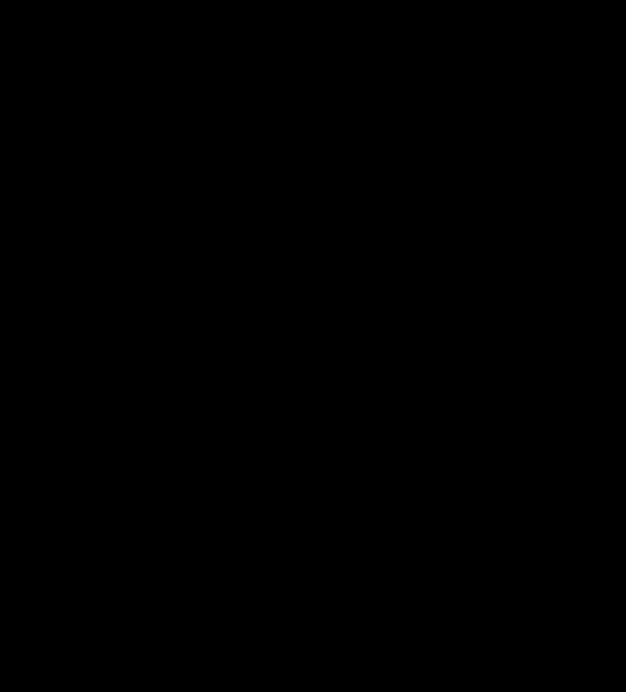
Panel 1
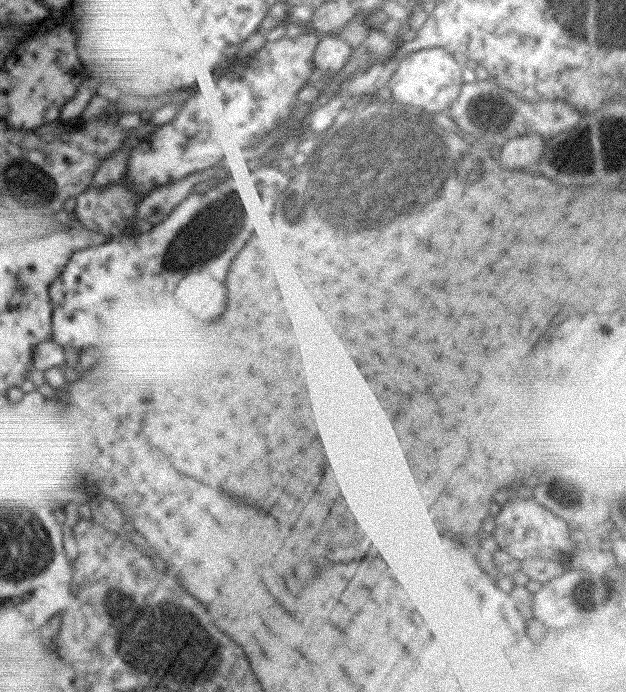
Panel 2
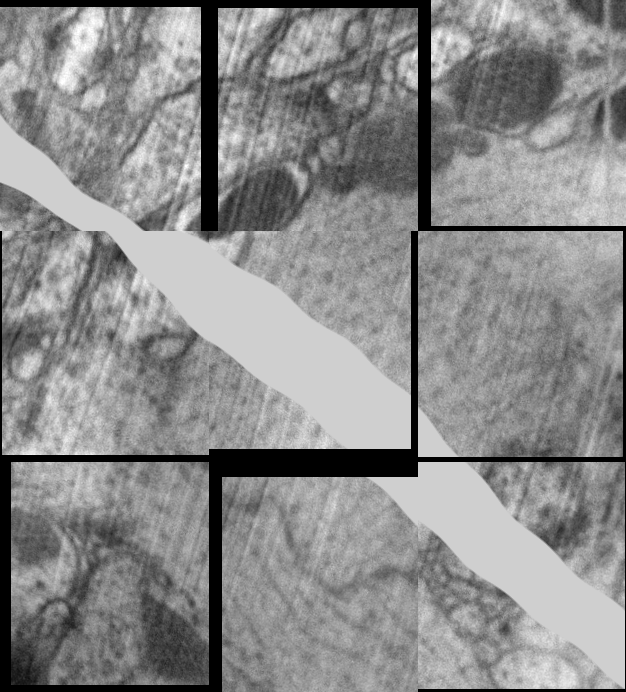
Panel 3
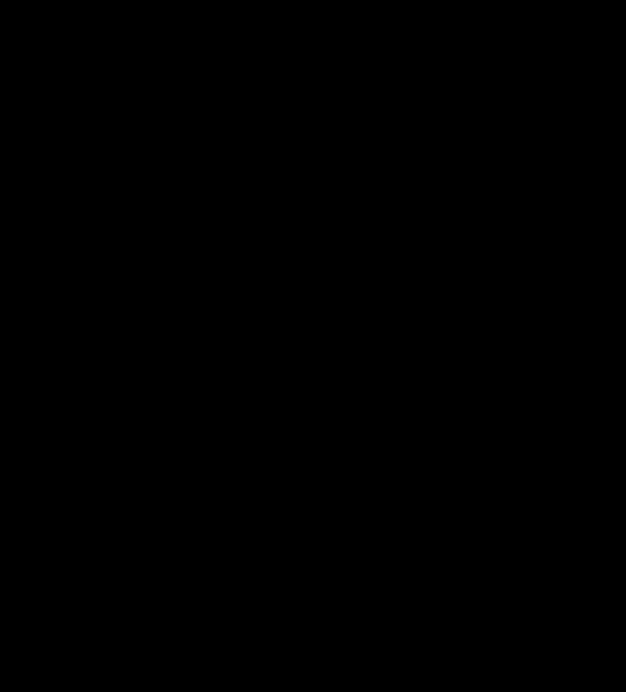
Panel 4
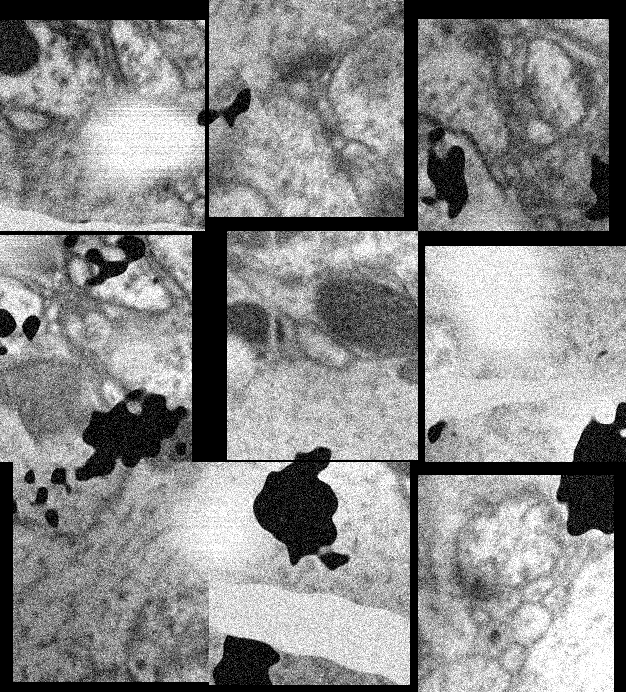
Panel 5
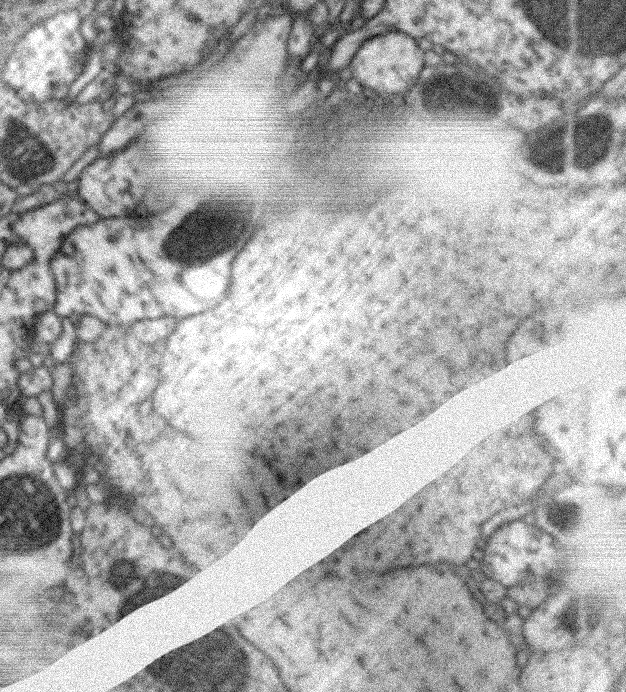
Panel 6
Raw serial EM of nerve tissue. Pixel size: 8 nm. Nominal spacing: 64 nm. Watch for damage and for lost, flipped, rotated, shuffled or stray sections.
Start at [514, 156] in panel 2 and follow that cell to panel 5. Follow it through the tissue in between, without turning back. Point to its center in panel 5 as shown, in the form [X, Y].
[314, 343]

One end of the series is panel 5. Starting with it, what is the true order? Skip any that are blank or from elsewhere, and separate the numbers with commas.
5, 3, 6, 2

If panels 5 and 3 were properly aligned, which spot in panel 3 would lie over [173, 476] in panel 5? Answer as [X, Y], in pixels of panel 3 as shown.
[240, 514]

